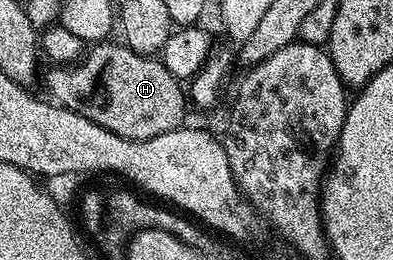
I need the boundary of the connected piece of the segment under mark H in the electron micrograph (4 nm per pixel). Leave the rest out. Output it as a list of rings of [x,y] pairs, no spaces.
[[[123,42],[111,43],[94,43],[80,60],[68,66],[50,67],[50,72],[45,76],[48,99],[60,104],[62,108],[83,114],[83,118],[111,130],[111,134],[132,140],[155,138],[155,134],[167,134],[167,130],[182,127],[186,123],[185,104],[187,108],[187,92],[182,81],[176,80],[160,59],[135,54],[135,50]]]

